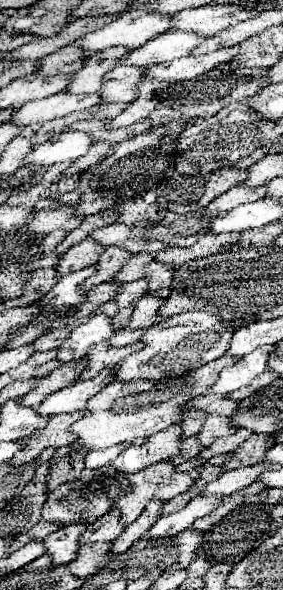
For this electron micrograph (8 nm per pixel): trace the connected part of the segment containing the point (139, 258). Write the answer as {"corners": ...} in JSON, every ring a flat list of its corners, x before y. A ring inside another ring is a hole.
{"corners":[[150,241,146,243,144,251,140,251,138,255,132,255,126,265,112,277,110,283,128,283,128,281,136,281,136,279,142,279,144,277,144,265,148,265,156,253,164,249,164,245,160,241]]}

